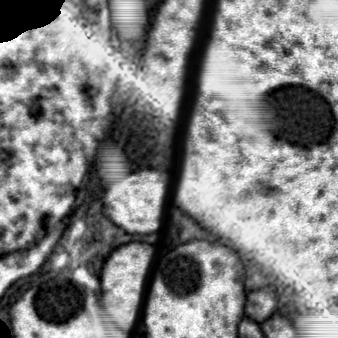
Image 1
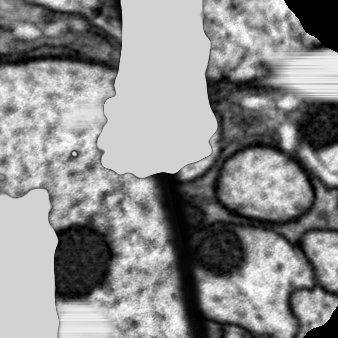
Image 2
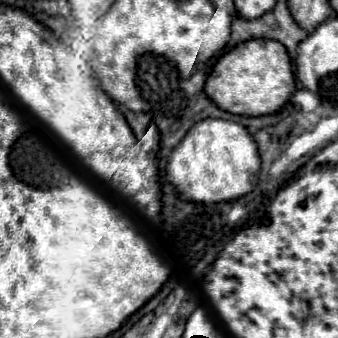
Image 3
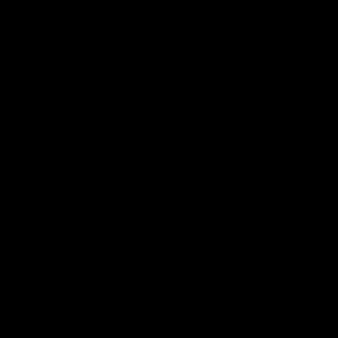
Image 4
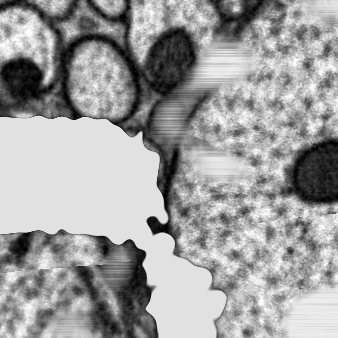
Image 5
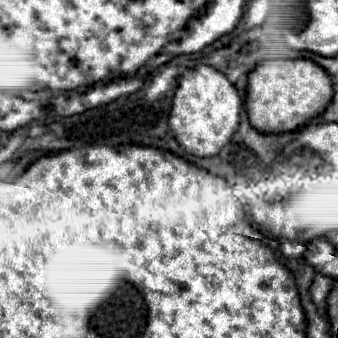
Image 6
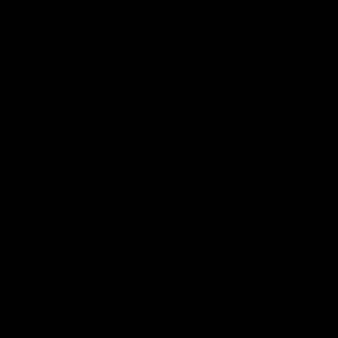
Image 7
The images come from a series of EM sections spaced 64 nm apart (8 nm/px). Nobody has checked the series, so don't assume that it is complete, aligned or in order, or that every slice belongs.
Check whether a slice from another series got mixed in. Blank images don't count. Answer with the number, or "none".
none

